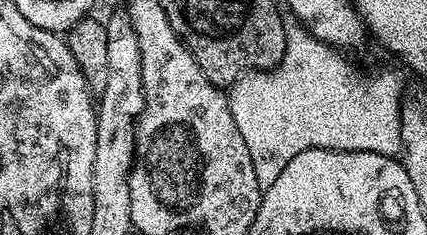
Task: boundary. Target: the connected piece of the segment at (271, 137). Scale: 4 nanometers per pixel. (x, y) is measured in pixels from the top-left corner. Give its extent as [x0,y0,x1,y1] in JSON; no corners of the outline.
[229,19,403,189]

